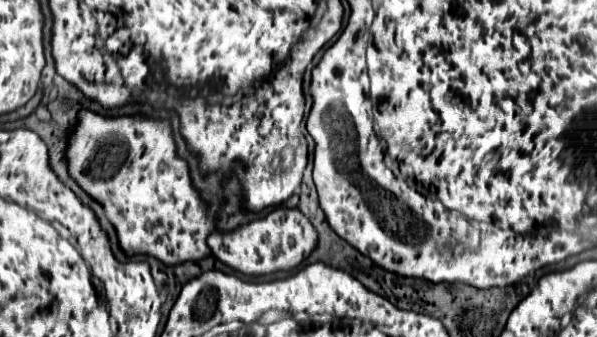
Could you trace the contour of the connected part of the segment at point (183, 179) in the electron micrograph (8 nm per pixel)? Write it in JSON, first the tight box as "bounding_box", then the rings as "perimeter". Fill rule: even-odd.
{"bounding_box":[67,110,215,264],"perimeter":[[[81,110],[67,158],[71,178],[103,204],[117,230],[119,244],[129,256],[149,254],[165,264],[209,256],[205,240],[215,230],[215,224],[191,186],[187,162],[175,154],[169,122],[141,116],[103,118]]]}

